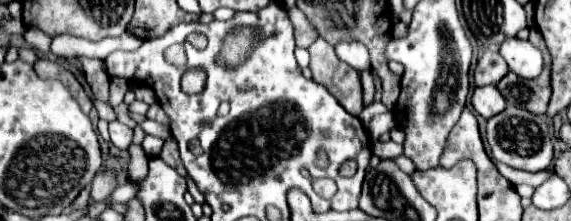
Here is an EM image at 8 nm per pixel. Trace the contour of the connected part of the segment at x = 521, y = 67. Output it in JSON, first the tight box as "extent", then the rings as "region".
{"extent":[500,38,544,78],"region":[[[508,38],[500,46],[500,52],[502,52],[504,60],[508,62],[510,70],[516,72],[518,76],[522,76],[522,78],[538,78],[540,76],[544,58],[542,58],[542,52],[528,40]]]}

